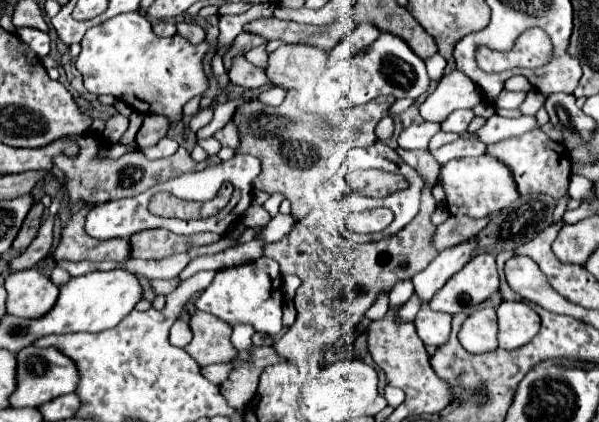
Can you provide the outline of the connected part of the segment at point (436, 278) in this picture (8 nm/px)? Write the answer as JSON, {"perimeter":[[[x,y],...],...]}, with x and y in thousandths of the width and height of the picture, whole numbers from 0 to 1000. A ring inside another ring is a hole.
{"perimeter":[[[778,571],[755,590],[735,595],[735,604],[708,642],[688,656],[691,694],[698,699],[698,709],[705,718],[718,718],[718,704],[725,704],[728,690],[785,618],[791,590],[795,571]]]}

